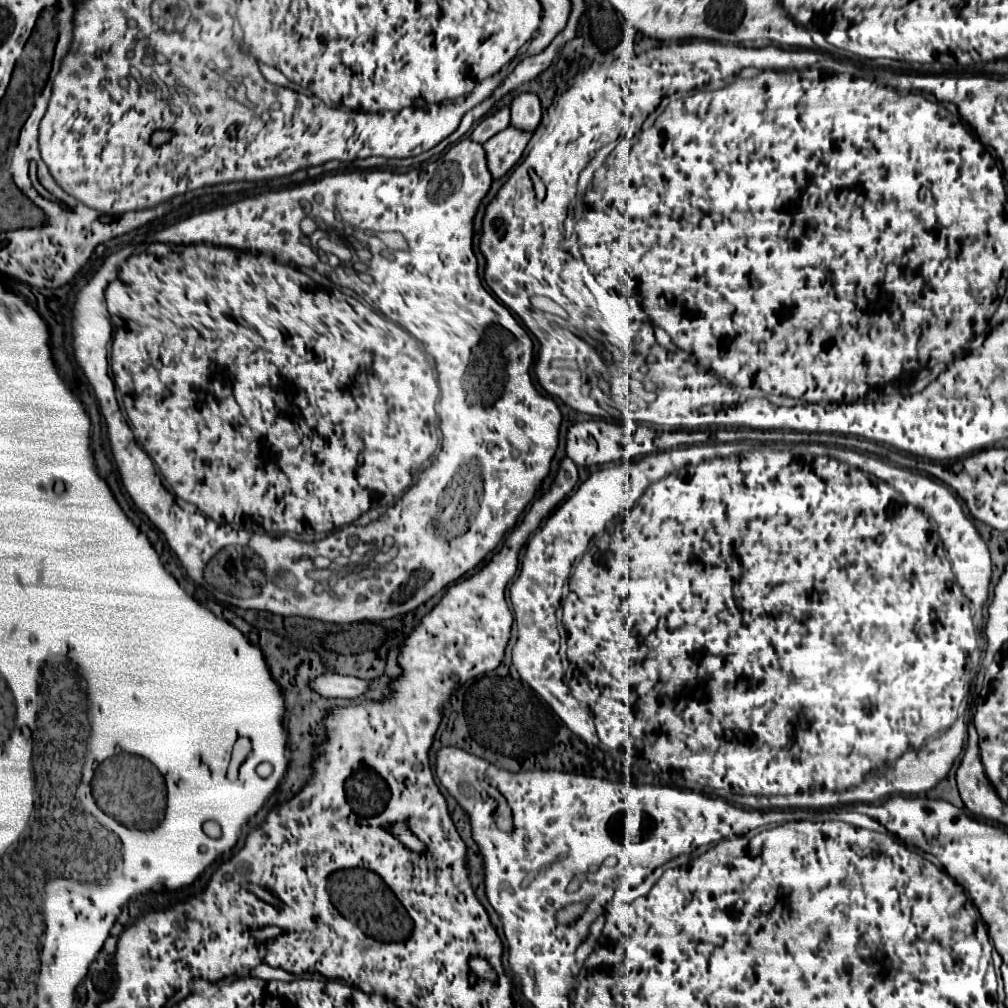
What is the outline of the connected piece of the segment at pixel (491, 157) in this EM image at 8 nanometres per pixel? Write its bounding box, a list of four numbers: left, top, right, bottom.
[484,125,532,179]

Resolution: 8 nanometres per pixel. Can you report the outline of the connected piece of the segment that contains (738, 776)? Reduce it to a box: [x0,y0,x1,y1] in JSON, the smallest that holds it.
[510,445,992,809]

